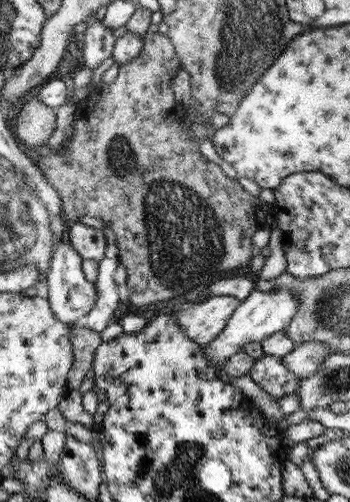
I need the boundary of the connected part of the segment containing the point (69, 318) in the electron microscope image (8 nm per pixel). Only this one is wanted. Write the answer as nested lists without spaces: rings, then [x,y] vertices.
[[[67,240],[61,241],[54,250],[51,259],[51,269],[48,272],[48,298],[53,312],[57,318],[71,327],[75,322],[80,322],[94,307],[97,300],[96,286],[85,278],[82,269],[82,258],[73,250]]]

